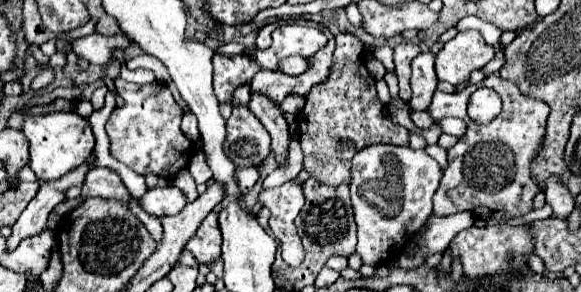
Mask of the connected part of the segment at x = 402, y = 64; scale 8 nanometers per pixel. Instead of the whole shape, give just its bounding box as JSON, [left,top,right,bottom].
[395,43,421,101]

